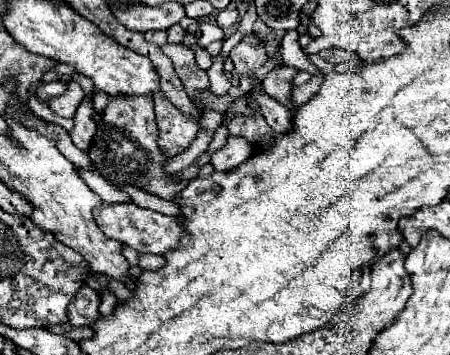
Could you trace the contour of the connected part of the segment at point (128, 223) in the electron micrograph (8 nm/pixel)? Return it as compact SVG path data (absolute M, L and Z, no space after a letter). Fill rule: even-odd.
M101 204L99 206L99 228L107 238L113 238L125 246L131 246L133 250L149 252L149 254L163 254L167 250L177 248L177 242L181 238L181 224L177 224L175 216L165 216L153 210L137 208L133 204Z

